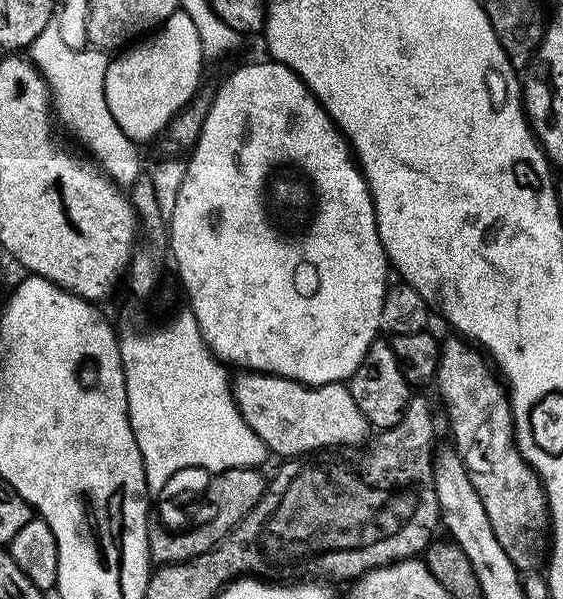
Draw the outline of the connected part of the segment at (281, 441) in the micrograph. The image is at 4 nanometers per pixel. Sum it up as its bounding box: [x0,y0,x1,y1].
[232,372,369,459]

